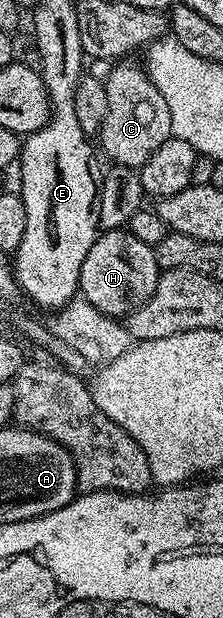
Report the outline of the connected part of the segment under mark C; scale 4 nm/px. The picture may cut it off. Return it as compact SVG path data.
M131 62L116 63L105 77L109 114L99 131L98 139L103 140L108 161L138 170L147 161L149 154L153 154L153 150L157 150L157 146L161 146L161 142L172 135L171 119L169 106L165 106L165 98L151 77L140 65L138 68L135 64L127 63Z

